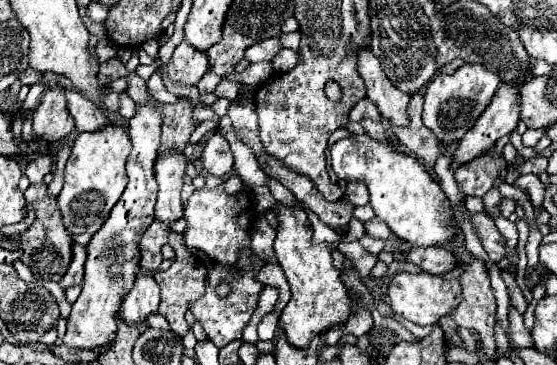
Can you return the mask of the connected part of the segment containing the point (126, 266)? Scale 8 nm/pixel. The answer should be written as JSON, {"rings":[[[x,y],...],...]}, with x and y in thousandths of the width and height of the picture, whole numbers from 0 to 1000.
{"rings":[[[268,271],[246,282],[246,310],[232,326],[232,375],[239,392],[235,425],[228,436],[228,485],[232,501],[203,567],[192,611],[163,649],[156,671],[156,721],[149,759],[149,797],[142,819],[131,830],[127,863],[120,874],[120,912],[113,940],[124,951],[153,951],[167,956],[171,945],[189,945],[203,929],[210,890],[206,858],[214,852],[217,808],[232,797],[239,764],[246,753],[250,710],[246,710],[246,655],[253,655],[253,633],[275,611],[275,567],[282,545],[282,496],[275,447],[282,436],[282,408],[289,386],[289,337],[293,304],[285,299],[282,271]]]}

